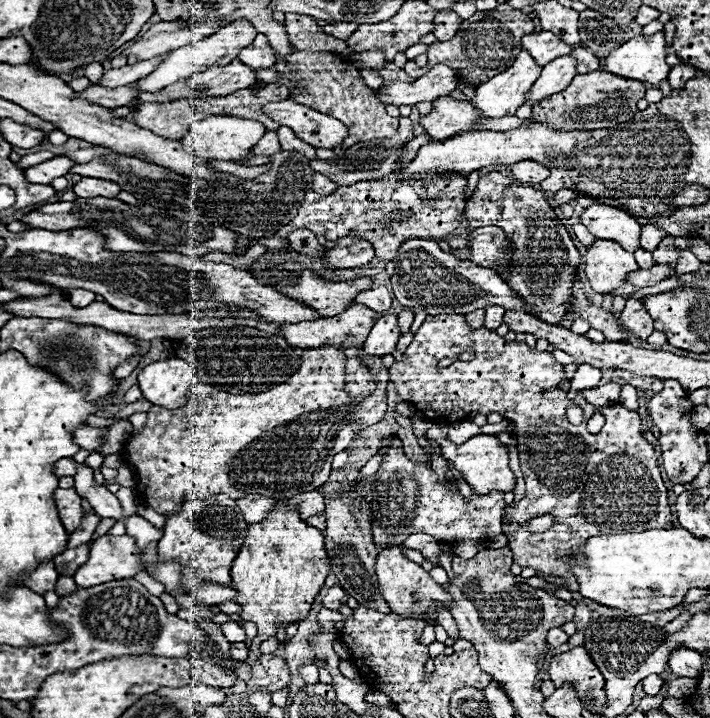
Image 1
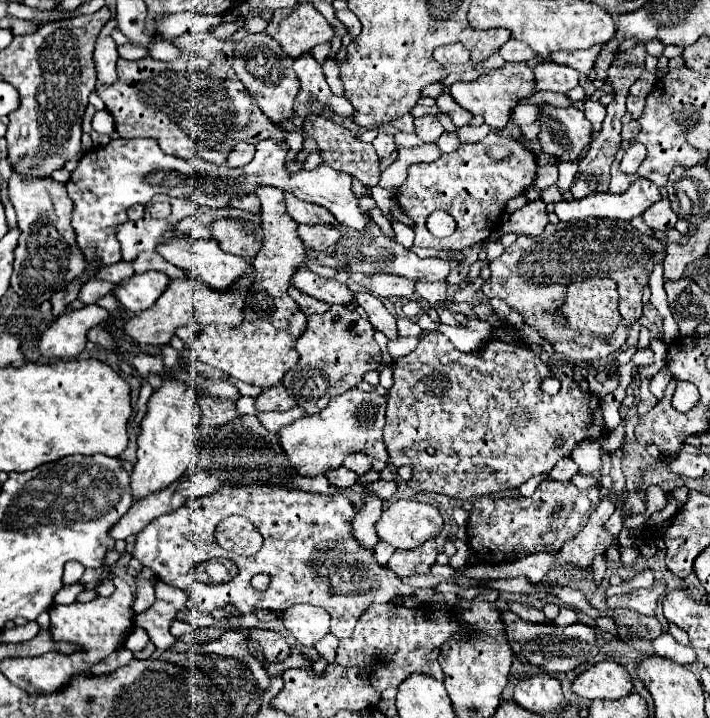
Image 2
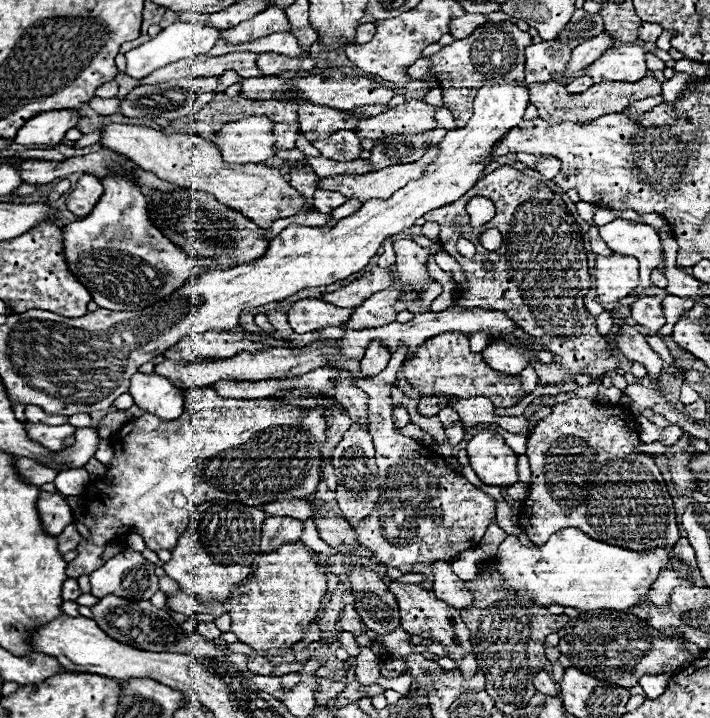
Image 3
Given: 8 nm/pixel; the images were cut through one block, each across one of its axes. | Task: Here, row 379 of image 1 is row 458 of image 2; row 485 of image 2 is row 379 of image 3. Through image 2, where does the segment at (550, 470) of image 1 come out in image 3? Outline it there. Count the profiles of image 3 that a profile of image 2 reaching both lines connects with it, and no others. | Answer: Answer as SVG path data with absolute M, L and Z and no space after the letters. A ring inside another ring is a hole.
M442 332L428 338L422 346L418 346L414 358L404 360L404 376L422 396L444 396L448 400L486 396L496 408L516 406L526 396L522 392L522 380L490 368L480 352L470 352L468 336L462 332Z

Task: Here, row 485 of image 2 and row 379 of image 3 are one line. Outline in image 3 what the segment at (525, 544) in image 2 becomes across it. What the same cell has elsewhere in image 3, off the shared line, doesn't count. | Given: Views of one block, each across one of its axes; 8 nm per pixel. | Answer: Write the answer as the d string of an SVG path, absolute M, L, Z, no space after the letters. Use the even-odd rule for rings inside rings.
M500 166L486 174L466 192L458 202L432 210L424 218L426 222L440 224L442 250L452 254L468 278L468 290L456 292L452 304L478 306L484 310L502 310L522 326L530 336L538 340L534 346L522 346L530 350L550 350L554 354L552 364L536 360L540 384L558 384L562 392L576 390L572 374L588 374L600 378L604 372L618 368L618 354L608 338L602 338L594 326L594 316L584 308L584 298L590 290L590 274L586 266L586 248L576 224L576 218L566 208L564 200L554 194L544 182L524 176L520 170ZM474 196L490 198L496 206L494 218L482 226L482 230L470 230L466 204ZM488 228L496 228L502 234L502 246L498 250L486 250L480 244L480 234ZM458 238L468 238L476 244L476 256L472 260L462 258L456 250ZM490 260L494 270L484 270L482 262Z

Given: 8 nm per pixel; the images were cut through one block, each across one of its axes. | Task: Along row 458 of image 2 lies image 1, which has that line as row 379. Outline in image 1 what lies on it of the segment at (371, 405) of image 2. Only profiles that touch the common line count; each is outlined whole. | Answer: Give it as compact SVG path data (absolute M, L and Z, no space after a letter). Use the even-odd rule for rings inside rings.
M330 346L306 350L298 372L290 376L288 382L276 384L268 392L236 396L198 382L192 386L190 400L184 408L166 410L162 406L152 406L148 410L144 428L136 436L130 436L122 450L122 460L134 466L138 474L138 496L158 514L172 516L182 512L182 506L188 498L210 498L218 492L224 492L234 500L240 500L248 494L280 500L322 488L332 474L332 456L340 450L346 450L354 440L354 422L372 426L378 424L386 412L388 372L382 366L382 360L364 354L362 348L358 348L358 358L376 368L376 390L358 406L350 406L350 398L344 392L344 350Z

